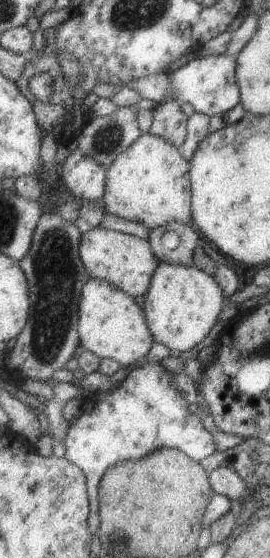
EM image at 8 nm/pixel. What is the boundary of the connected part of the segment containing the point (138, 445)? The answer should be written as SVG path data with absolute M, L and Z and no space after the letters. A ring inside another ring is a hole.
M146 361L146 363L141 363L137 368L133 366L128 368L126 378L115 385L110 392L86 394L80 400L81 412L79 418L69 424L62 443L65 446L64 458L74 466L77 466L83 472L83 477L85 478L89 506L87 525L91 535L98 532L99 527L99 480L101 480L101 476L103 476L109 466L113 466L117 462L123 462L123 460L139 460L145 454L149 454L149 452L159 448L181 450L183 454L197 463L200 463L203 458L208 458L215 452L212 435L203 428L203 424L197 418L196 413L189 414L187 402L173 388L171 374L158 361Z

